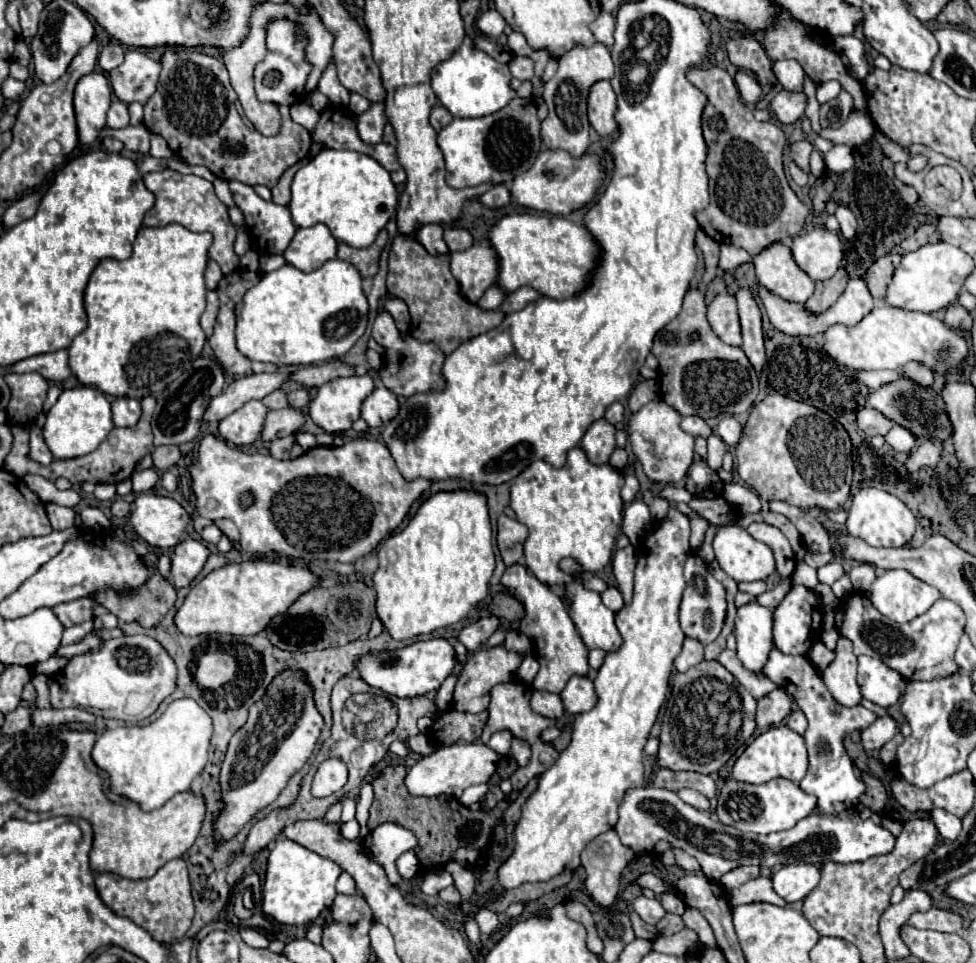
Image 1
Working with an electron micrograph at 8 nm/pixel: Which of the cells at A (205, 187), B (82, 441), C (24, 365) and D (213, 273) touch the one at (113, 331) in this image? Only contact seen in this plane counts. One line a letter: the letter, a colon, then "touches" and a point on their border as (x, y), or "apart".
A: touches (187, 229)
B: touches (96, 388)
C: touches (67, 363)
D: touches (203, 275)

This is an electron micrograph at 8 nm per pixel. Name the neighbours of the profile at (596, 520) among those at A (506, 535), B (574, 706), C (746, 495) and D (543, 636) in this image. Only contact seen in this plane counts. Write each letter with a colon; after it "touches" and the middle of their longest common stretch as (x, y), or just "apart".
A: touches (527, 533)
B: apart
C: apart
D: touches (539, 579)

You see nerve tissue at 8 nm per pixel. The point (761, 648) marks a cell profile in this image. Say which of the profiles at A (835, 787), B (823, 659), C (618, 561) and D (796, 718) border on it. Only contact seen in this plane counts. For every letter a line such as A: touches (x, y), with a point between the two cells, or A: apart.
A: touches (767, 657)
B: apart
C: apart
D: apart

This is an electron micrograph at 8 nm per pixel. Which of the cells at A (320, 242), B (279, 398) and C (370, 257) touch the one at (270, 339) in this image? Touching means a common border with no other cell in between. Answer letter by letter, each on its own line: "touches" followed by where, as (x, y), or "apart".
A: touches (310, 271)
B: apart
C: touches (352, 264)

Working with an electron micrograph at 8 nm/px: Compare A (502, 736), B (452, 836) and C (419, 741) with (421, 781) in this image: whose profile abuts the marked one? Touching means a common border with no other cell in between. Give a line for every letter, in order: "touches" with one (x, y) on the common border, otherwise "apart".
A: touches (493, 749)
B: touches (423, 795)
C: touches (431, 752)

